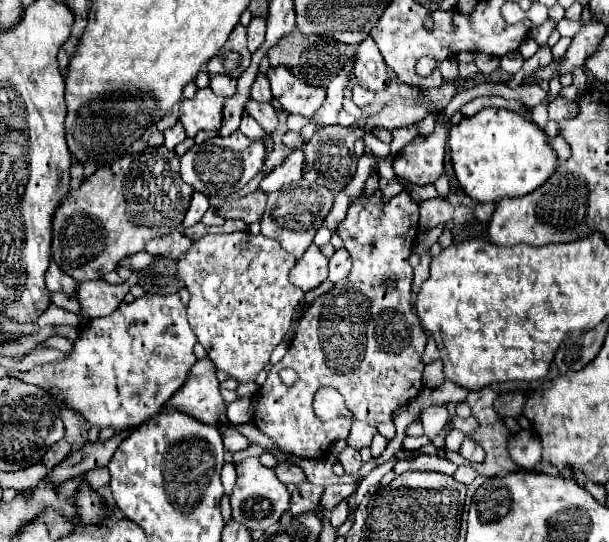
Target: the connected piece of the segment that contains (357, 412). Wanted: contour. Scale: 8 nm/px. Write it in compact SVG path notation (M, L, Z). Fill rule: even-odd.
M407 190L399 192L387 202L383 202L381 192L375 192L371 198L359 196L349 206L345 220L337 228L337 234L341 236L345 250L351 254L353 260L351 274L343 280L337 292L333 288L333 292L327 292L325 296L317 298L303 312L295 330L295 338L285 358L271 368L267 382L253 396L255 426L263 434L267 434L281 452L297 454L299 458L321 458L329 452L329 444L333 444L335 440L345 440L349 436L351 428L349 418L339 416L331 422L321 422L315 416L311 400L319 386L337 388L345 398L347 410L353 414L353 418L367 424L389 422L393 418L393 410L405 406L421 392L423 388L421 374L425 366L421 362L421 354L425 350L427 336L423 332L423 326L419 324L419 318L415 316L415 312L411 312L413 268L409 266L409 254L417 238L417 226L419 226L419 204L409 196ZM283 368L293 368L297 372L299 378L295 384L287 386L281 382L277 372Z

